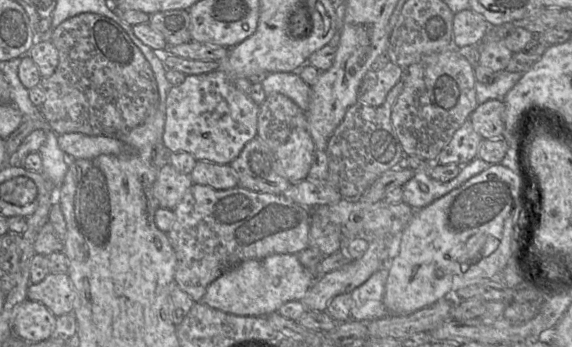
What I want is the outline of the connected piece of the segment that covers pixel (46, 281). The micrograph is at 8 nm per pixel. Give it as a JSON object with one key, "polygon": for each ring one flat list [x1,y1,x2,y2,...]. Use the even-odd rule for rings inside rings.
{"polygon":[[49,273,37,284,29,284,27,299,46,306,56,316,73,313,75,291,67,273]]}

